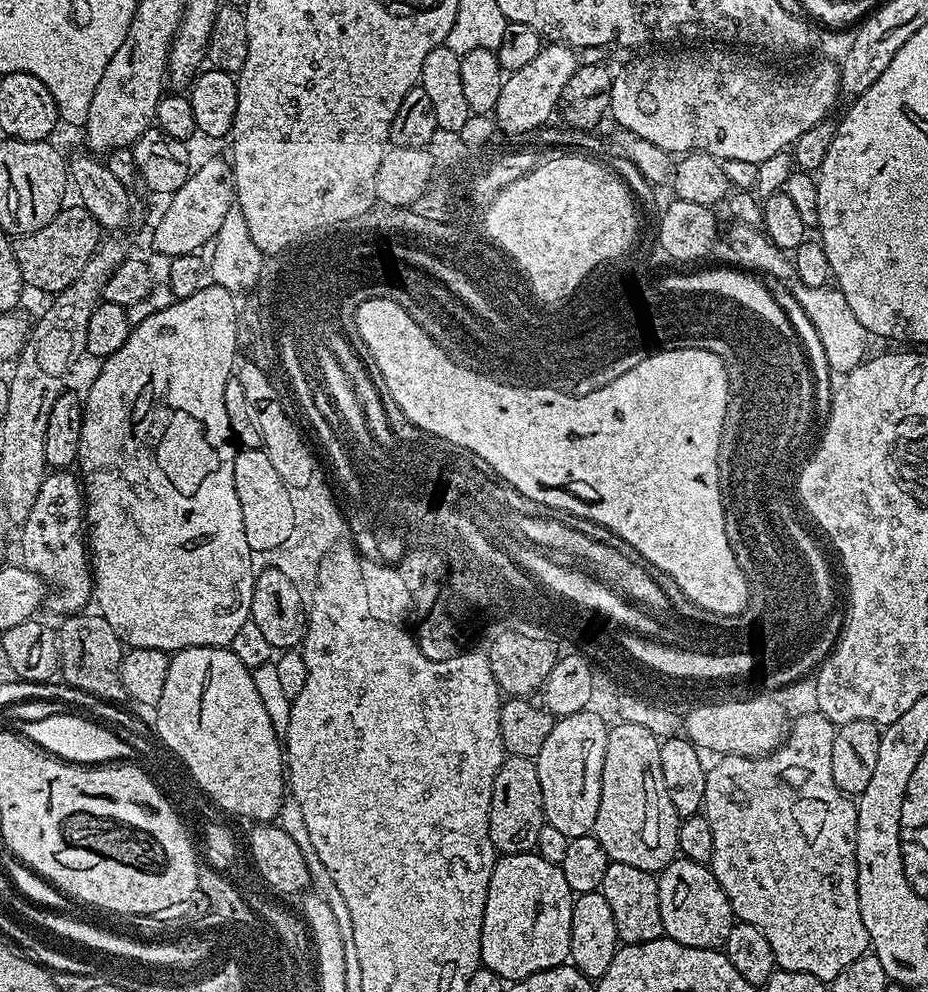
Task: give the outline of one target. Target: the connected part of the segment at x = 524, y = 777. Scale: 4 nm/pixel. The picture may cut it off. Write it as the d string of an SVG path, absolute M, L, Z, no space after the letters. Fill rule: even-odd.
M505 755L502 766L494 778L494 790L490 794L490 842L500 856L531 852L536 847L538 834L544 823L546 821L542 802L542 782L538 782L535 759L530 756Z

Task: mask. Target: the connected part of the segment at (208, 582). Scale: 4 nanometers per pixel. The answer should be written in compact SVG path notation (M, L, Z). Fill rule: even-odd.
M209 283L207 286L200 288L197 292L190 292L173 299L166 310L158 310L158 314L150 314L141 324L133 327L132 333L122 344L122 350L114 354L103 357L100 373L92 380L92 385L88 388L88 397L83 397L84 417L82 418L82 438L80 439L80 459L78 461L78 476L82 481L84 489L84 502L86 505L86 543L90 553L90 563L94 573L94 604L97 604L99 615L114 626L114 630L120 635L121 641L128 648L153 648L162 650L169 654L175 654L183 648L227 648L234 642L234 636L242 626L250 620L252 615L252 595L256 589L257 573L250 568L250 542L246 542L246 530L242 526L242 506L238 506L238 490L234 490L234 464L236 462L237 445L234 443L230 418L226 414L226 382L233 379L234 365L238 358L237 331L236 324L238 321L238 300L228 289L222 286Z

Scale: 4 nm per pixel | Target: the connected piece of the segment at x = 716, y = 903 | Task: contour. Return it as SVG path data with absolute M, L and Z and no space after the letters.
M683 858L674 859L659 873L656 885L667 939L691 948L723 949L734 926L734 917L730 902L709 865Z

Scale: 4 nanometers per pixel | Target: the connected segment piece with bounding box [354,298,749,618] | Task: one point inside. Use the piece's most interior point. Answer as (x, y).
(642, 444)

